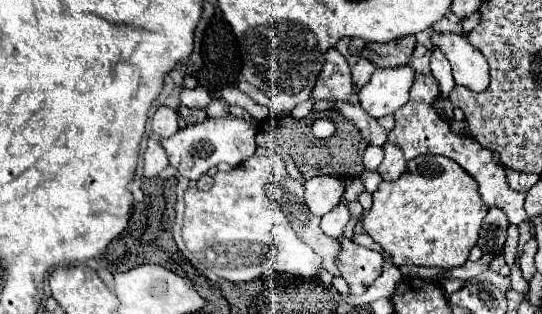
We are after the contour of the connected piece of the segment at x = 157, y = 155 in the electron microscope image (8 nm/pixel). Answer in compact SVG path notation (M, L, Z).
M150 139L146 153L144 153L144 175L146 177L156 177L162 169L168 167L168 159L166 153L160 145L158 139Z

